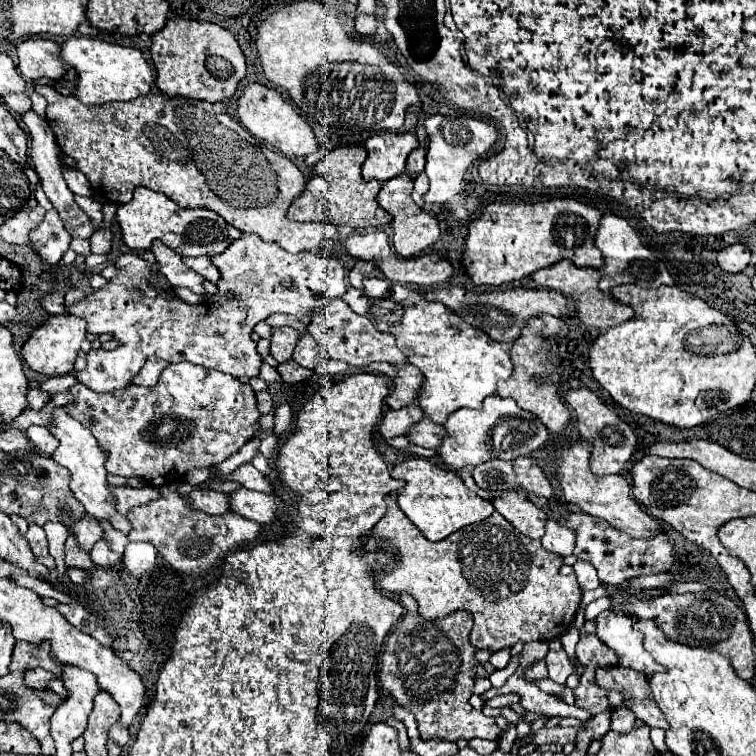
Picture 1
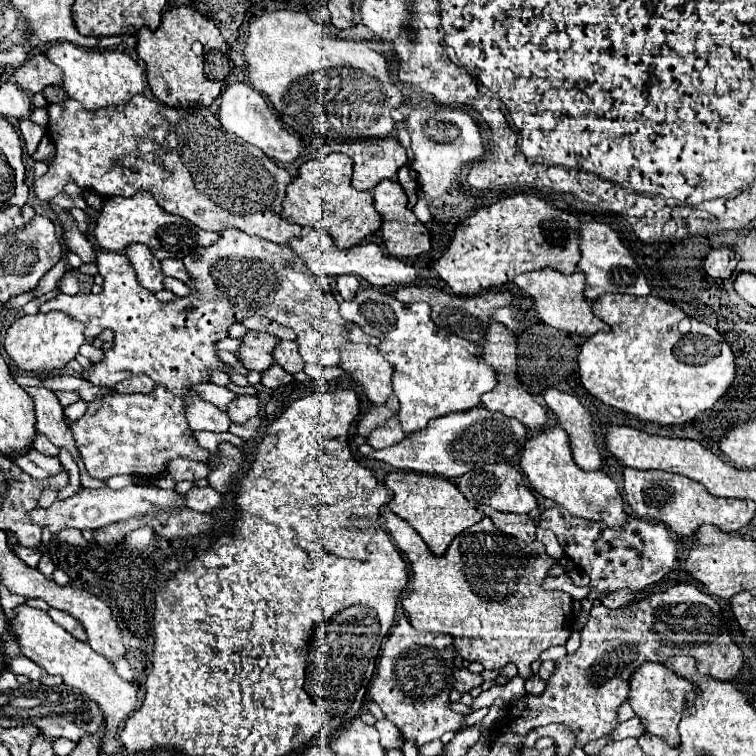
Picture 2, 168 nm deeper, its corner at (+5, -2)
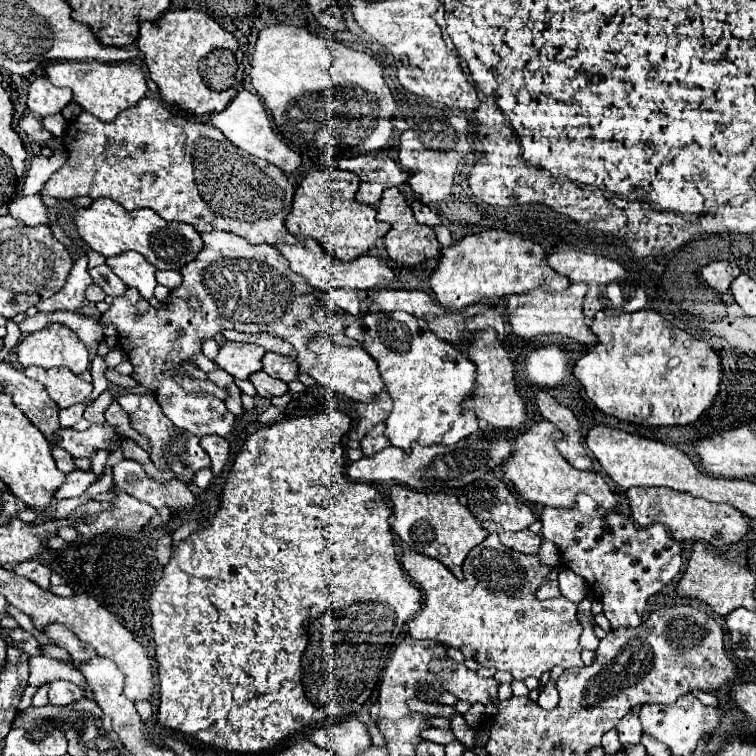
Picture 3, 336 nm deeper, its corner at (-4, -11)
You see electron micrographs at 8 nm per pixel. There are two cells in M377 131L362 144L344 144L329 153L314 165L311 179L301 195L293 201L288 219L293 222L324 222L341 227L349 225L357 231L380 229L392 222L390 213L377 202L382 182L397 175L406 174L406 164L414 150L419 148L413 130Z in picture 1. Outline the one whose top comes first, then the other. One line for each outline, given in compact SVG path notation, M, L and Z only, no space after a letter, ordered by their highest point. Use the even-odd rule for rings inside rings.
M413 130L377 131L364 141L367 159L362 165L365 181L389 181L397 175L406 174L406 164L414 150L419 148L417 135Z
M344 144L329 153L314 165L311 179L301 195L293 201L288 219L293 222L324 222L341 227L349 225L357 231L380 229L392 222L390 213L382 209L377 202L382 182L365 181L362 177L362 165L367 159L367 148L364 144Z

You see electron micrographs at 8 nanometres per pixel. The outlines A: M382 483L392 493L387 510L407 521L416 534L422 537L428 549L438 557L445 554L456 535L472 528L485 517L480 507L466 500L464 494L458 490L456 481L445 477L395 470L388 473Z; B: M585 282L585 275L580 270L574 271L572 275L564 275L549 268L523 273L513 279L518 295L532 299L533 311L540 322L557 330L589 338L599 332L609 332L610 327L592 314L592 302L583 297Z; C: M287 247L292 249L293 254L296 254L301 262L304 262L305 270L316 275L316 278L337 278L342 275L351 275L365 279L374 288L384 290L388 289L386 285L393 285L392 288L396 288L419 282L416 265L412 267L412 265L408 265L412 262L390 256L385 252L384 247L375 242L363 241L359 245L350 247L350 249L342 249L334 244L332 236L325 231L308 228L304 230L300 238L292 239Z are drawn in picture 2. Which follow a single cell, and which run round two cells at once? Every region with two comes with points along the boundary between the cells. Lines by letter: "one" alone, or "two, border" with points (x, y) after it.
A: one
B: one
C: one

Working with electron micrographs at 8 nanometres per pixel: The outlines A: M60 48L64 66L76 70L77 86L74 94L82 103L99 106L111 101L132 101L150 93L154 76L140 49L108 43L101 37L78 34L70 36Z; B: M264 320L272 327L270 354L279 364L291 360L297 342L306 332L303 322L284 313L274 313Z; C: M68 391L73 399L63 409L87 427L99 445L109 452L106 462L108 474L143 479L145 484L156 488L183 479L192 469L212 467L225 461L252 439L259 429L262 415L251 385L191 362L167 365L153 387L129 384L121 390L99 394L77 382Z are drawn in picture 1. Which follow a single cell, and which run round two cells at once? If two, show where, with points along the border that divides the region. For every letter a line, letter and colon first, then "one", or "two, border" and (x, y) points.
A: one
B: two, border (272, 328), (287, 325), (296, 328), (302, 333)
C: one

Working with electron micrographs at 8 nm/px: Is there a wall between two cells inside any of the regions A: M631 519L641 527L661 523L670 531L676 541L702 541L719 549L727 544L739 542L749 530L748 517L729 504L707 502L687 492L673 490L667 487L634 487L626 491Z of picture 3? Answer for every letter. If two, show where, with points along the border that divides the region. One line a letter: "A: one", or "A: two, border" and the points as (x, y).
A: one

